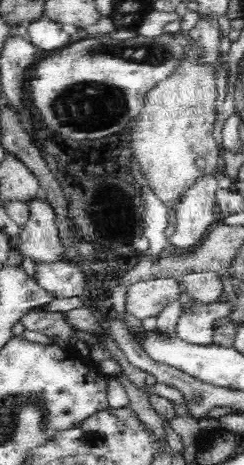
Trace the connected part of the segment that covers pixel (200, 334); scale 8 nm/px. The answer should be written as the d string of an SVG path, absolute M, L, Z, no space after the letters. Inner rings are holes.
M193 298L178 318L176 336L190 344L210 346L213 343L214 321L222 317L226 317L226 306L218 306L218 302L204 304Z

